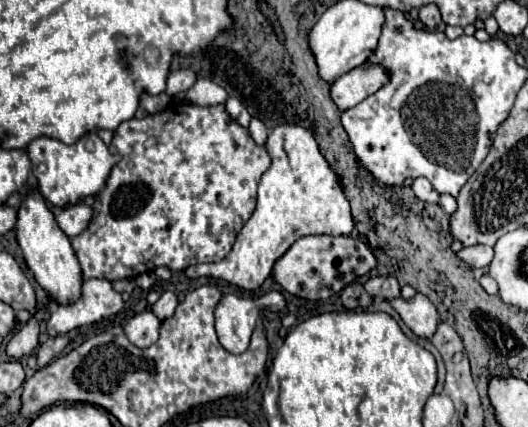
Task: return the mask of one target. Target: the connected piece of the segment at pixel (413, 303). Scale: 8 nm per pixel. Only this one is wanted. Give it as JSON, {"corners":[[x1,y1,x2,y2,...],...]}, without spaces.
{"corners":[[415,293,411,299,397,297,391,301,391,307,399,313,403,323,423,339,433,337,437,325,439,325,439,315,435,305,421,293]]}

